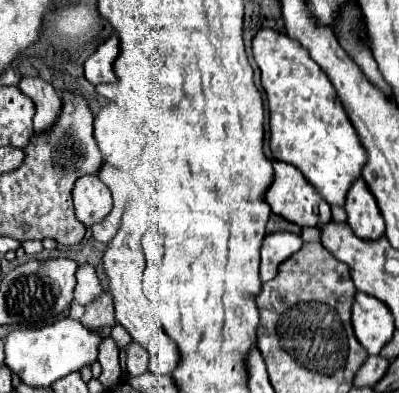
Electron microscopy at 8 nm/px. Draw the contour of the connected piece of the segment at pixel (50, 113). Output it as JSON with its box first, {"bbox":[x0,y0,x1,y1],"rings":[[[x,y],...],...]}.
{"bbox":[17,76,61,132],"rings":[[[21,76],[17,88],[35,102],[33,128],[37,132],[45,132],[51,124],[55,124],[61,110],[61,98],[49,82],[33,76]]]}

